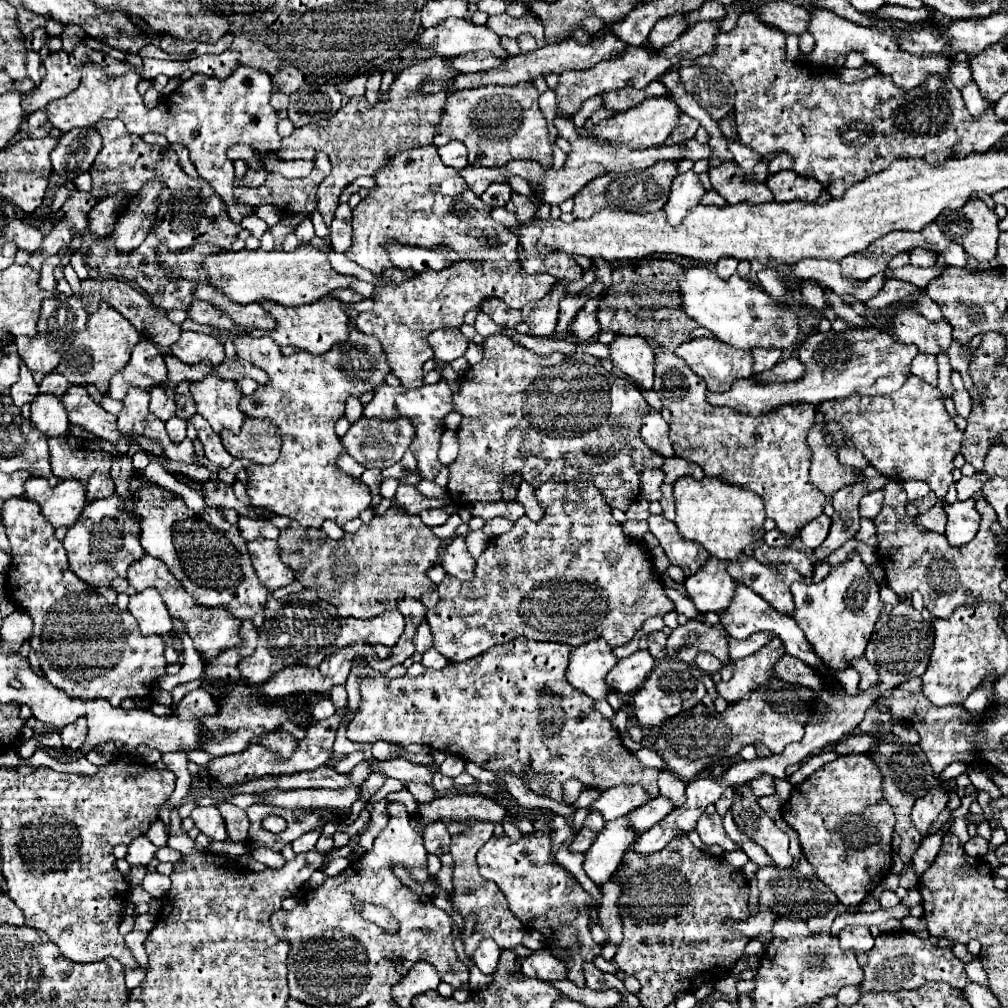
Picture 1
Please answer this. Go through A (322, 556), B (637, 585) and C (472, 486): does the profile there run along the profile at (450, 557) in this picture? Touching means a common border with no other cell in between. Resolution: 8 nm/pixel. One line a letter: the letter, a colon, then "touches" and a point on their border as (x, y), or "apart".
A: touches (440, 552)
B: touches (465, 580)
C: apart

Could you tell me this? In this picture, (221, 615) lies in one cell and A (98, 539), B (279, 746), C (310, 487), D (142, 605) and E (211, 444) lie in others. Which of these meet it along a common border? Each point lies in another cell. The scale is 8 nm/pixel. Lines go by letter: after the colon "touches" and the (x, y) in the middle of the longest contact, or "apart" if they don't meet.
A: touches (132, 563)
B: apart
C: apart
D: touches (161, 597)
E: apart

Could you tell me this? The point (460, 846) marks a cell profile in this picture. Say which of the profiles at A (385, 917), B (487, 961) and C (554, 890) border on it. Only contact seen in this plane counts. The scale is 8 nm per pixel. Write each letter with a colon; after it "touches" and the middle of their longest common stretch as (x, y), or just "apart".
A: apart
B: touches (491, 939)
C: touches (501, 891)

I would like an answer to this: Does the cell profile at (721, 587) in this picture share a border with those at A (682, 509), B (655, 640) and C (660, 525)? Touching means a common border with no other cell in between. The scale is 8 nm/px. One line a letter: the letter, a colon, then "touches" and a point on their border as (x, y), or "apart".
A: touches (719, 558)
B: apart
C: touches (700, 567)

